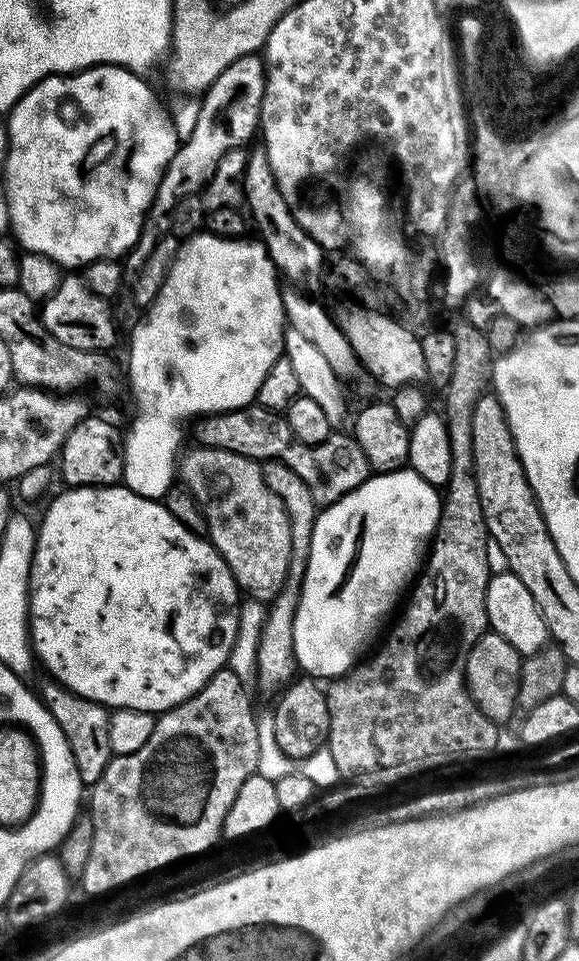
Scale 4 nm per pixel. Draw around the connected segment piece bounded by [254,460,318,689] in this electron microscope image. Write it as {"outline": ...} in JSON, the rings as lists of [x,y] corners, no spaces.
{"outline":[[[266,460],[260,464],[260,469],[266,486],[270,486],[270,490],[274,490],[274,494],[278,494],[278,498],[283,502],[292,527],[292,560],[288,564],[288,576],[285,577],[283,587],[277,592],[275,599],[271,601],[270,607],[267,609],[254,661],[254,669],[256,668],[256,676],[260,679],[261,686],[279,689],[293,679],[298,668],[292,645],[294,614],[296,607],[300,605],[300,586],[304,583],[304,565],[308,559],[310,542],[314,534],[318,506],[306,486],[306,482],[302,482],[302,478],[298,478],[298,474],[294,474],[294,470],[290,470],[290,466],[286,466],[280,460]]]}

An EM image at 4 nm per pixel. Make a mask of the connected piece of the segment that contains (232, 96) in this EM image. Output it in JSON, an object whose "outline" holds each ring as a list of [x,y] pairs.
{"outline":[[[259,55],[239,56],[234,63],[226,66],[222,74],[203,93],[200,113],[192,133],[181,143],[174,161],[175,171],[180,171],[181,197],[187,198],[203,193],[217,179],[220,159],[227,152],[240,148],[252,135],[257,135],[262,124],[264,88],[266,85],[266,64]]]}

